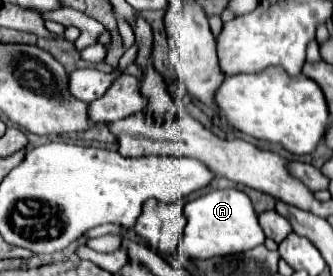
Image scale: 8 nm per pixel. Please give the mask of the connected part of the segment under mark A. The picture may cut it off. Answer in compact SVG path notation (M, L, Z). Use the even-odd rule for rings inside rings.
M237 189L211 191L203 197L197 197L187 203L185 215L187 215L187 225L181 239L181 249L189 259L207 259L207 257L225 257L231 253L245 253L247 249L253 249L255 245L261 245L265 241L251 199Z

